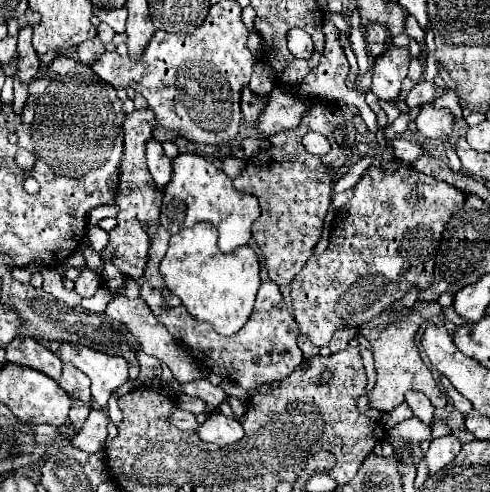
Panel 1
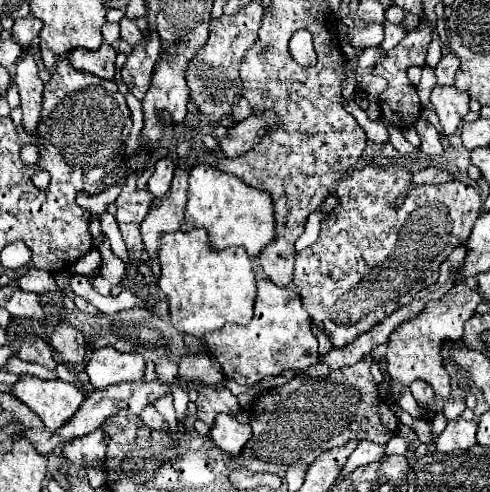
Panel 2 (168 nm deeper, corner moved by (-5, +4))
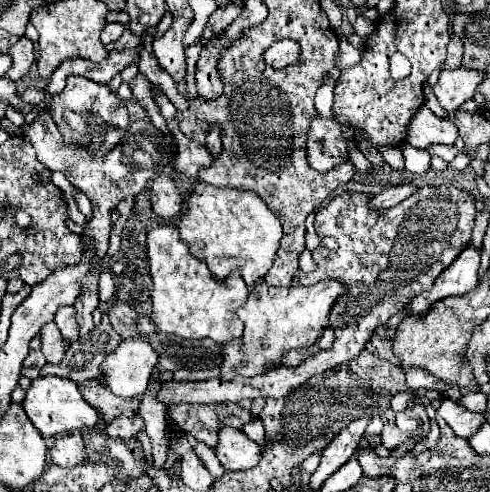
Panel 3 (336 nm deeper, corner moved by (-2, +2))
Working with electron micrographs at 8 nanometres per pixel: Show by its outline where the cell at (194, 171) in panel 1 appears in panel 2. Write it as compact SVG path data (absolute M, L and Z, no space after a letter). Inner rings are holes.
M196 165L190 171L190 189L188 189L188 205L184 213L182 231L190 231L196 227L204 227L210 235L210 247L216 251L228 247L244 247L248 255L254 259L260 251L270 245L276 237L276 221L274 221L274 205L272 197L266 191L258 191L248 187L238 177L212 169L210 165Z

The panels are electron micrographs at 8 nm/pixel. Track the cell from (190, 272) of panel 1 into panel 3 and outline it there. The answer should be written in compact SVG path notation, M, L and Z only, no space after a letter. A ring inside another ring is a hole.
M159 225L147 233L147 257L149 257L149 273L153 279L153 293L151 293L153 313L149 317L153 319L153 323L157 325L159 331L173 333L173 335L179 335L183 339L211 337L217 343L227 343L227 341L241 335L243 323L235 315L235 309L247 301L249 287L245 285L245 281L241 279L239 273L233 273L227 279L213 277L209 273L209 269L205 267L205 263L201 263L199 259L189 255L189 249L185 247L185 243L181 243L179 231L175 225Z

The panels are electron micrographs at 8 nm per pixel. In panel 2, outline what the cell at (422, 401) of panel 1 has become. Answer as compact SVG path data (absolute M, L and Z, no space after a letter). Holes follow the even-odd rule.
M414 381L410 385L410 391L414 399L418 401L418 405L426 405L430 399L434 399L434 389L426 381Z

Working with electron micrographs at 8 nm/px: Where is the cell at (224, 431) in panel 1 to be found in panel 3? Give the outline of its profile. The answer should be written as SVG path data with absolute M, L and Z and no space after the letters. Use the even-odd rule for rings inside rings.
M221 427L215 455L229 471L251 469L261 459L261 447L253 439L249 439L241 429Z

